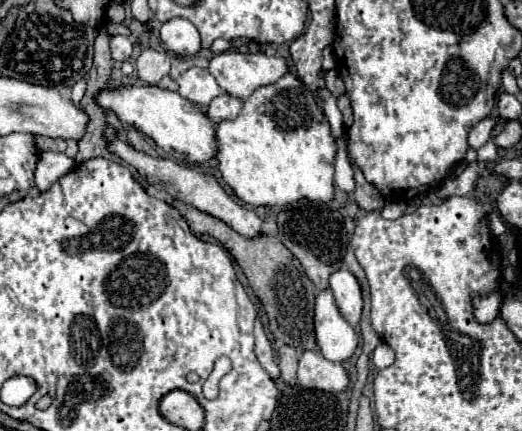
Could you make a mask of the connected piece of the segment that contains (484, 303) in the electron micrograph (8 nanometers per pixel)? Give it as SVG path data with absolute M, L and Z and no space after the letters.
M499 292L485 294L485 296L481 296L481 298L475 298L473 304L475 304L475 318L477 318L477 322L481 322L481 324L491 322L491 320L495 320L495 316L499 314L501 294L499 294Z

